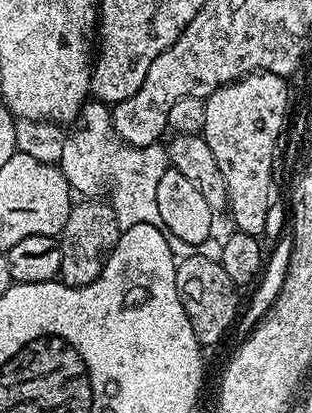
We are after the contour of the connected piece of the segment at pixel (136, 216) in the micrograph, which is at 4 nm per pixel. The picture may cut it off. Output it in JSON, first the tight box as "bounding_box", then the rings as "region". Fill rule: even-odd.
{"bounding_box":[57,100,170,231],"region":[[[87,100],[65,133],[63,151],[57,166],[69,182],[71,191],[92,198],[110,189],[108,200],[116,212],[119,231],[135,224],[152,224],[164,228],[157,207],[157,187],[164,172],[170,168],[169,149],[160,142],[146,146],[130,146],[117,137],[111,119],[102,112],[105,103]]]}

